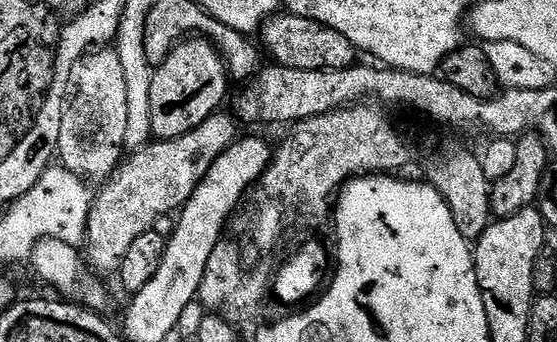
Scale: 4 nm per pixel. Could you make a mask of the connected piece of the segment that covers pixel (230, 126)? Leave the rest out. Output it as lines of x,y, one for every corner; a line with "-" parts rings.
214,115
208,117
195,131
191,131
182,137
176,137
170,141
154,140
152,143
138,148
136,151
124,158
118,165
116,173
104,182
105,185
93,198
93,205
89,208
89,218
87,219
87,231
83,242
83,257
97,273
116,274
123,257
131,248
131,243
135,242
145,232
152,230
153,224
160,216
173,215
181,209
183,205
191,199
192,193
199,183
207,175
208,169
233,142
239,137
238,122
232,116
221,117

